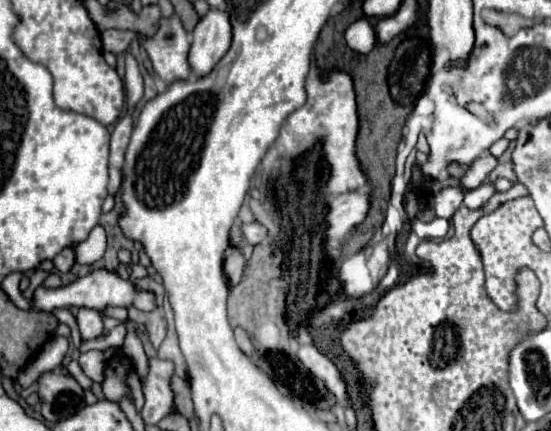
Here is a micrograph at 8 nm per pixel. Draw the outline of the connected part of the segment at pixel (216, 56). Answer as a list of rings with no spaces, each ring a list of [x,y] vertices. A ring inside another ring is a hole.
[[[208,10],[208,14],[196,24],[192,32],[194,40],[188,52],[190,70],[202,78],[212,72],[212,66],[228,52],[232,42],[232,26],[226,12]]]

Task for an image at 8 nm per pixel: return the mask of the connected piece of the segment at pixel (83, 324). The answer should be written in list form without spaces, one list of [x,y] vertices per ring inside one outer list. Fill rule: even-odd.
[[[80,308],[78,316],[78,328],[84,340],[94,340],[102,334],[104,326],[102,326],[102,316],[98,310],[90,310],[90,308]]]

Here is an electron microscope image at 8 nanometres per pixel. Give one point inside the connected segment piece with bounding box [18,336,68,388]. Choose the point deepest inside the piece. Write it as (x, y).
(50, 357)

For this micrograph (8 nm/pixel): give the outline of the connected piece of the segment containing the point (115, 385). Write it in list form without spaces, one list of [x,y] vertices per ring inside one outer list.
[[[114,358],[108,362],[104,372],[102,390],[108,400],[118,402],[122,396],[130,396],[130,390],[126,386],[126,374],[130,372],[132,364],[128,358]]]

